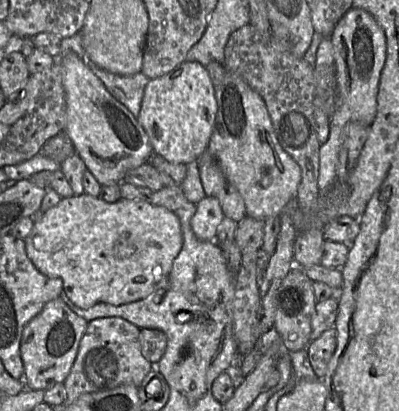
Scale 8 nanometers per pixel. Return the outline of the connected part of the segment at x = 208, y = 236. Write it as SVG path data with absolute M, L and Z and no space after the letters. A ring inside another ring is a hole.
M205 196L196 204L196 211L191 218L191 228L199 240L214 241L223 218L218 199Z

